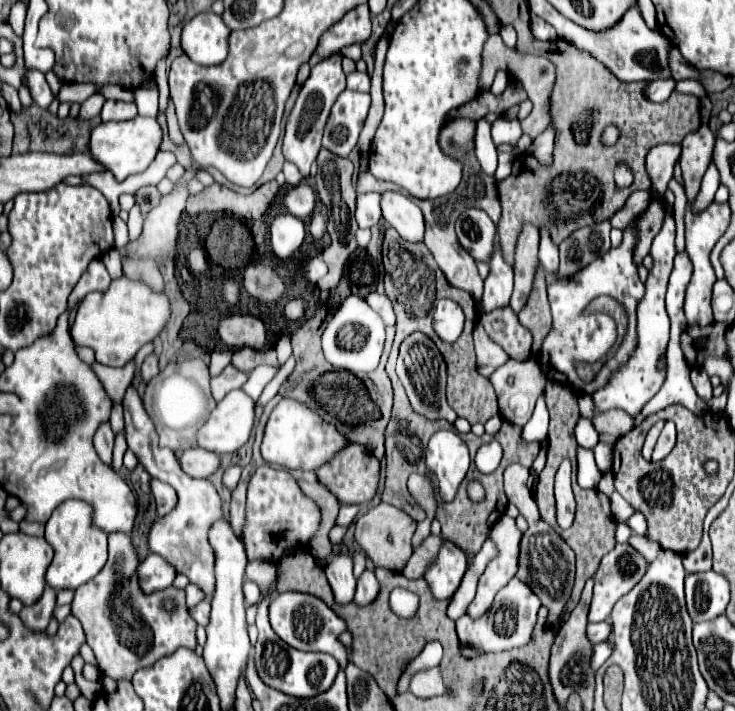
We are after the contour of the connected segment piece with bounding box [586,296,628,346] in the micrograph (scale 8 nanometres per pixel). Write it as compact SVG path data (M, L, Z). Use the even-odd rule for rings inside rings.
M598 297L594 299L586 309L586 312L604 312L610 315L618 324L618 338L616 345L619 346L628 330L627 314L622 304L611 297Z

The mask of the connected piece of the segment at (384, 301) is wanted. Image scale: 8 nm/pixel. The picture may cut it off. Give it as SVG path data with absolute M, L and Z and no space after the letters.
M372 292L372 294L368 296L368 304L370 304L378 314L382 314L384 324L386 324L388 328L394 328L394 326L396 326L396 314L394 314L392 302L390 302L390 298L388 298L386 294Z

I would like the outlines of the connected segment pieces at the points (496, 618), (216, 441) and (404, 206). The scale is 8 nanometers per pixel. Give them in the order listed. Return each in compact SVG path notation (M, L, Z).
M512 578L496 594L494 604L484 614L484 618L470 620L470 618L462 616L460 620L456 620L458 638L460 638L460 642L470 642L474 648L482 648L486 652L500 652L500 650L520 648L520 646L528 644L530 638L532 638L532 630L534 630L536 614L538 614L540 606L542 606L542 602L534 594L534 590L530 586L526 586L526 582L520 582L520 578Z
M232 390L218 402L210 420L198 430L198 446L216 454L240 450L254 428L256 402L244 390Z
M386 192L382 194L382 216L406 242L424 240L424 216L422 210L404 194Z

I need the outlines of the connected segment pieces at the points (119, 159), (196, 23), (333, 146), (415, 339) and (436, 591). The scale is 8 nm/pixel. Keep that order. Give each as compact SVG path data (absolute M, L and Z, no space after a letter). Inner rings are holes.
M136 116L126 122L100 124L98 128L92 130L92 136L90 136L92 156L98 162L102 162L116 176L116 180L124 180L130 174L146 170L150 162L156 158L156 154L160 152L160 144L162 144L162 128L158 120L144 118L144 116Z
M214 12L194 16L182 30L182 50L196 64L216 66L228 56L228 26Z
M344 90L332 106L322 146L336 156L348 156L358 140L370 108L370 94Z
M414 332L410 334L402 346L400 346L400 356L398 356L398 364L396 364L396 372L400 382L406 388L406 394L410 398L412 408L416 410L416 414L428 418L428 420L440 420L446 418L448 422L454 422L458 416L452 408L446 406L446 382L448 382L448 370L446 370L446 362L440 354L440 358L432 356L432 338L428 338L422 332ZM440 380L442 380L442 388L440 388Z
M446 542L436 558L436 562L424 574L430 590L436 598L452 598L458 590L464 574L468 570L466 554L456 548L452 542Z

